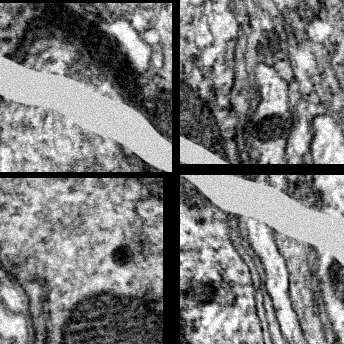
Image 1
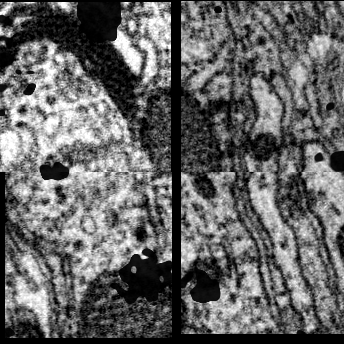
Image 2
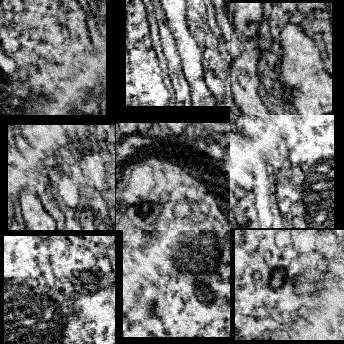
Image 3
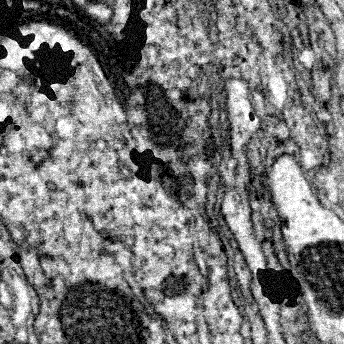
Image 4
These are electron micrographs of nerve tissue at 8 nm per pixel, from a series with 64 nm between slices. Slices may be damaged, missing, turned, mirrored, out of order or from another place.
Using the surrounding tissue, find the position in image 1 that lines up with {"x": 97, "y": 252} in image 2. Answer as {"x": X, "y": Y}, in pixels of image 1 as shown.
{"x": 77, "y": 276}

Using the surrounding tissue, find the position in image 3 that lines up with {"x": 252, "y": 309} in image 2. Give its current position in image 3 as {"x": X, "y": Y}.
{"x": 144, "y": 75}

